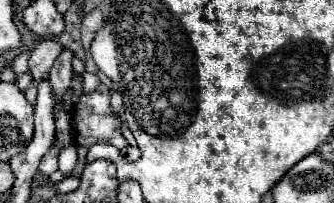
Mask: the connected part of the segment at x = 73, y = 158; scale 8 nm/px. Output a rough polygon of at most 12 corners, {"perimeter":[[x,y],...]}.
{"perimeter":[[73,144],[59,150],[59,170],[65,176],[79,162]]}

